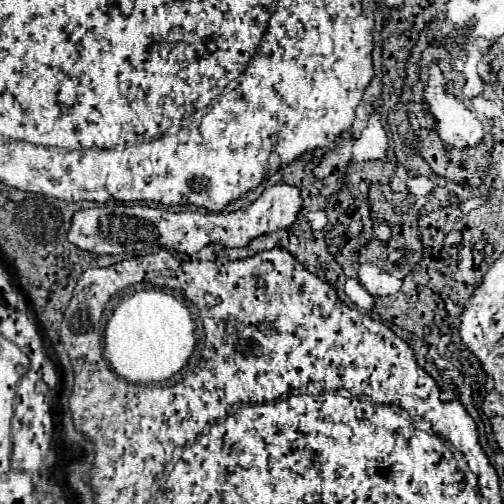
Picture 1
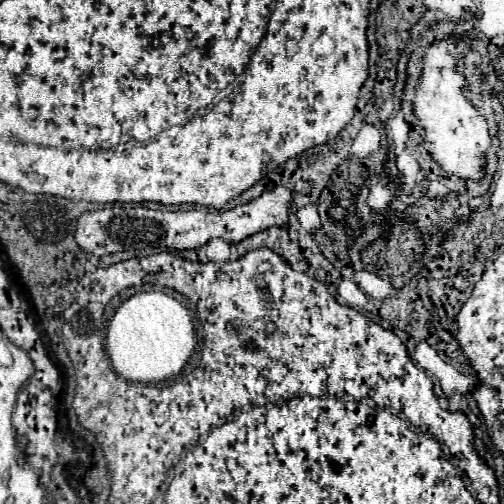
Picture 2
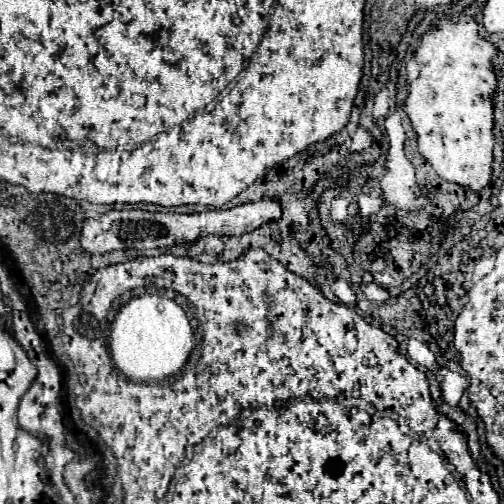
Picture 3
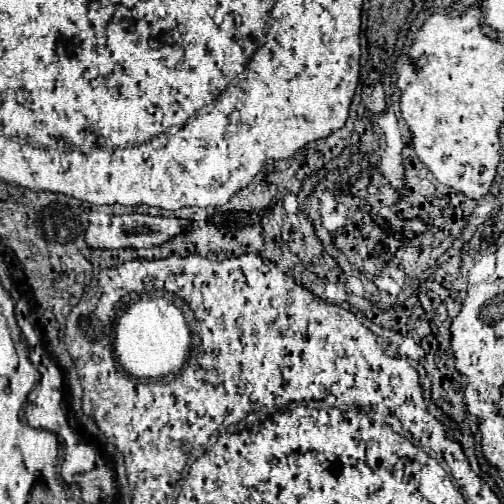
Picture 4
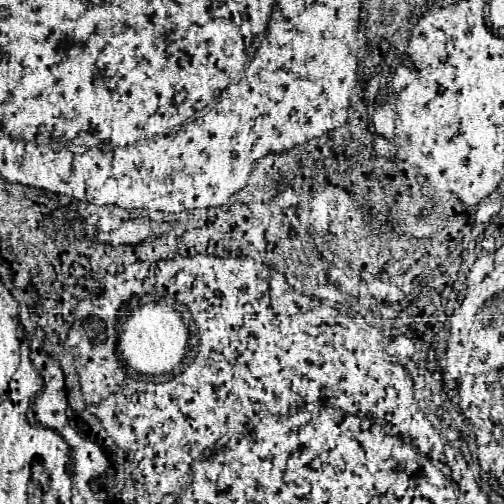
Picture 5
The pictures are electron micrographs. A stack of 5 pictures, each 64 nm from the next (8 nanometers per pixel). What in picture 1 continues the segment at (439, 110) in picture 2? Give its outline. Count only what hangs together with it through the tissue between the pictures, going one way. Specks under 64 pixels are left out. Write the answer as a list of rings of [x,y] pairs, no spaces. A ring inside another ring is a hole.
[[[436,64],[430,66],[430,84],[424,90],[424,100],[436,116],[436,130],[440,138],[454,146],[464,148],[482,142],[484,128],[474,114],[448,92],[448,82]]]

